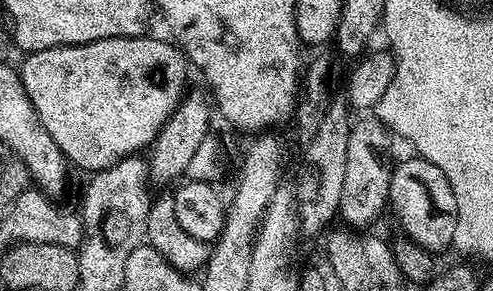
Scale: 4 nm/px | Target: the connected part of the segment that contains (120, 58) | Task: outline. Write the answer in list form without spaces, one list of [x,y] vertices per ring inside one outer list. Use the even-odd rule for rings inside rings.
[[[144,35],[138,37],[110,37],[109,39],[78,45],[77,47],[55,47],[45,51],[33,51],[25,58],[28,60],[24,64],[19,64],[18,74],[20,80],[34,105],[34,109],[38,113],[38,117],[42,121],[42,125],[46,125],[46,133],[50,133],[50,137],[54,137],[58,149],[62,149],[64,158],[68,160],[73,168],[81,167],[82,170],[88,171],[87,173],[95,173],[107,167],[113,167],[115,163],[123,159],[135,156],[140,153],[143,147],[144,150],[151,148],[157,133],[163,129],[166,121],[175,113],[176,107],[184,98],[186,94],[184,86],[188,83],[188,71],[190,72],[190,64],[184,58],[184,52],[176,46],[175,42],[169,41],[167,38],[165,38],[166,40],[148,38]]]

